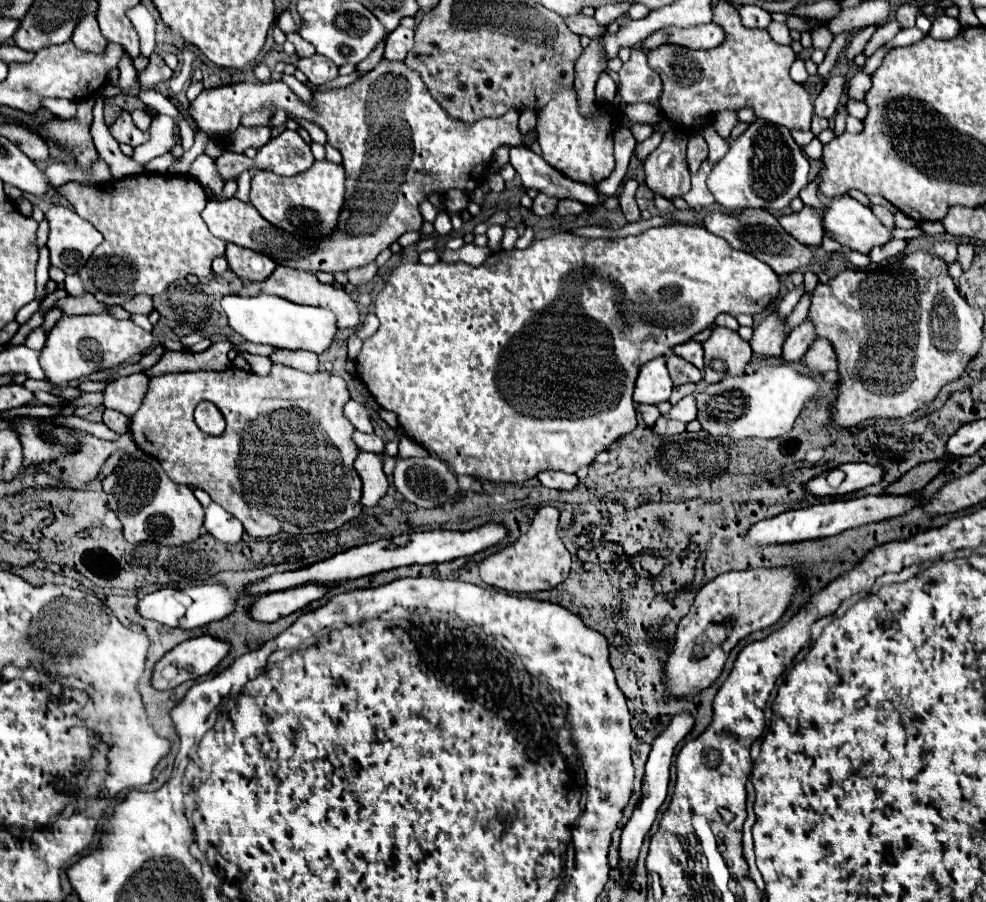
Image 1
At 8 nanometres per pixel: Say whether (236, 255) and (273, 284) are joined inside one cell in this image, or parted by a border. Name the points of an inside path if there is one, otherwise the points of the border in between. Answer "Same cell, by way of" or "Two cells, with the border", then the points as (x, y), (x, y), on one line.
Two cells, with the border (244, 282), (257, 282), (266, 280), (266, 278), (269, 278), (270, 274), (272, 274), (272, 272), (274, 272), (274, 270), (277, 268), (277, 265)

